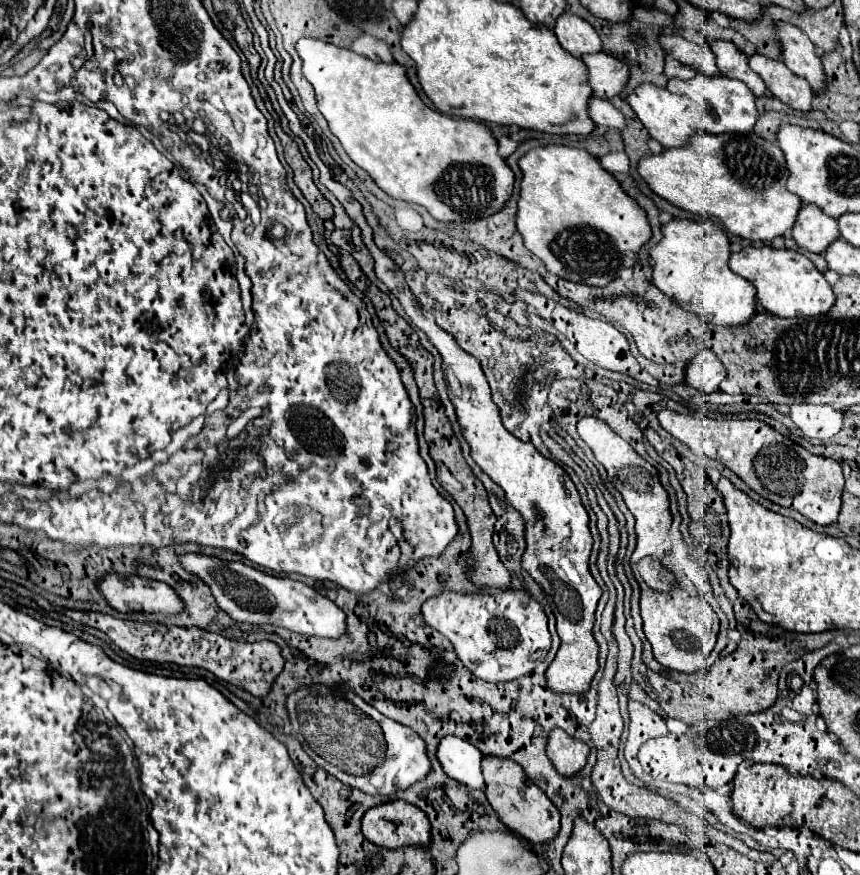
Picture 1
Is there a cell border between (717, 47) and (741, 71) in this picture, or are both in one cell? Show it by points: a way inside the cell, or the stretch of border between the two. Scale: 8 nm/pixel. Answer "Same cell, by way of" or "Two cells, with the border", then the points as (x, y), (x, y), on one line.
Same cell, by way of (734, 61)

